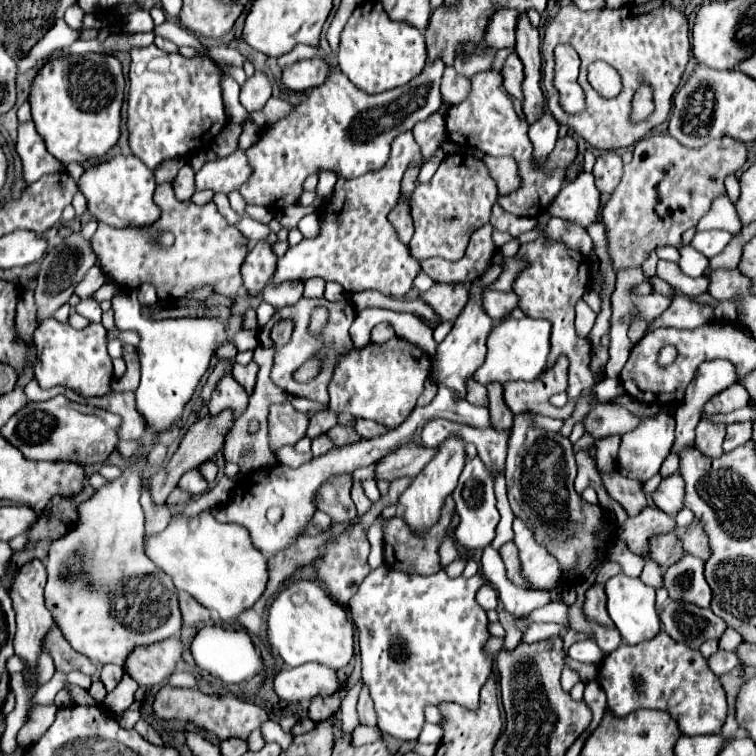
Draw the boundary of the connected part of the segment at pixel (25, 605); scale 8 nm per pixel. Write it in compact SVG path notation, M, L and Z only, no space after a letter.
M33 559L33 561L25 563L23 567L19 567L19 571L15 573L15 579L13 579L11 587L9 587L9 597L11 597L13 609L15 609L15 613L17 613L17 633L15 633L13 647L15 647L15 653L21 655L21 657L27 661L27 671L29 671L31 667L35 667L37 657L39 657L39 653L41 653L43 637L45 637L45 633L49 631L49 627L53 625L51 613L47 611L47 607L45 607L45 603L43 603L45 579L47 579L47 573L45 573L43 561Z

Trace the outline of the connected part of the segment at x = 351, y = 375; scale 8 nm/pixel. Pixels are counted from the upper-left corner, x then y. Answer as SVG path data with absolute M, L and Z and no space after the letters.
M399 337L383 345L373 343L363 349L353 349L339 361L335 375L329 383L331 401L328 403L328 409L317 412L310 418L306 435L313 439L326 433L337 424L337 414L342 411L351 413L353 417L377 421L387 429L399 427L415 409L415 403L423 393L423 383L429 373L429 355Z

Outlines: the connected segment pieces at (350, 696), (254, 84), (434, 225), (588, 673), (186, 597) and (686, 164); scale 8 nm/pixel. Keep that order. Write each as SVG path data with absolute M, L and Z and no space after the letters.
M360 679L343 697L343 701L341 701L341 731L345 733L345 735L349 735L357 725L359 725L359 721L357 721L357 713L355 713L355 701L357 701L357 695L359 695L363 686L363 681Z
M259 71L253 77L249 77L241 89L241 105L247 109L247 113L261 111L269 101L269 97L271 97L271 83Z
M447 155L429 183L419 183L411 195L415 235L409 243L411 255L419 261L443 257L457 261L463 257L473 231L489 223L491 207L497 199L497 187L485 163L471 155Z
M565 655L565 665L567 665L567 667L571 667L571 669L575 669L575 671L579 673L579 677L581 677L581 681L583 681L583 683L587 683L587 681L595 679L597 665L583 665L583 663L577 663L577 661L571 661L567 655Z
M179 591L179 609L183 615L183 623L187 627L195 627L197 623L209 621L209 611L203 605L199 605L195 599L191 599L189 593Z
M669 135L643 137L633 149L633 161L625 165L619 187L601 207L601 223L605 225L607 231L607 253L615 273L619 273L621 269L641 267L659 245L671 245L675 249L681 249L685 245L683 233L689 227L697 225L697 221L709 211L711 201L725 191L723 185L725 177L729 173L737 173L745 159L747 159L745 143L729 141L729 137L711 141L709 145L703 145L703 149L687 149Z

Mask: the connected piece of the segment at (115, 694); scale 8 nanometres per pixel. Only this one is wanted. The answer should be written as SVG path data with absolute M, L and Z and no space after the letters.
M123 675L123 681L116 686L115 691L107 693L103 705L105 705L107 709L111 709L113 713L121 715L121 713L127 711L129 705L133 703L133 693L137 691L137 687L139 687L139 685L137 685L135 681L131 681L131 677Z

